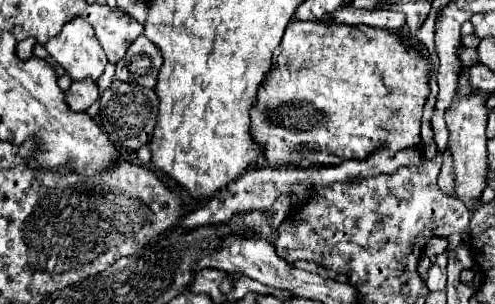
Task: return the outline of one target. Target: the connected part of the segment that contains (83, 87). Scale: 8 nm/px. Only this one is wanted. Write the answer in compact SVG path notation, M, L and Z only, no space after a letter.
M83 79L83 81L75 81L67 91L65 91L65 101L67 105L79 113L85 111L95 99L99 97L99 89L91 79Z

